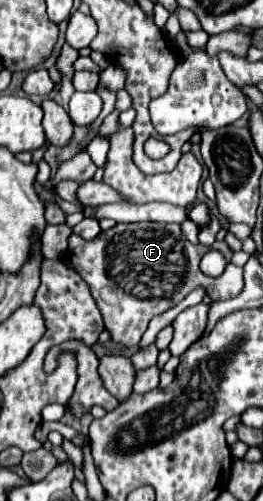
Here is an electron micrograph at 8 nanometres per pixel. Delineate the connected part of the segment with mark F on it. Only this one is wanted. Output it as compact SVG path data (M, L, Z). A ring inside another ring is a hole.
M117 223L109 231L101 231L93 241L85 241L75 233L69 237L67 259L71 267L89 285L89 291L103 315L105 329L111 331L111 341L123 347L139 345L147 323L153 315L159 315L175 307L187 293L203 285L209 297L229 299L241 293L243 269L231 263L231 251L225 241L215 241L213 247L191 245L177 223ZM209 251L221 251L227 259L223 275L209 277L199 269L201 257ZM105 293L109 293L105 297Z

